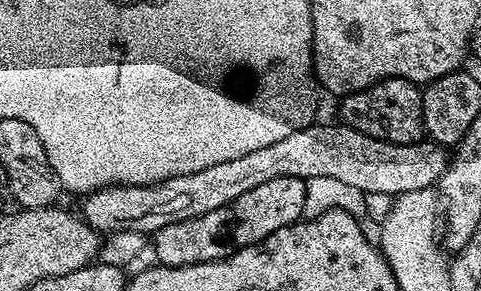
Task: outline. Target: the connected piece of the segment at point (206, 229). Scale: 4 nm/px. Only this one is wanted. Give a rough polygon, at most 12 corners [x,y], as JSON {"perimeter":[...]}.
{"perimeter":[[274,178],[162,226],[166,268],[224,260],[297,223],[305,181]]}

